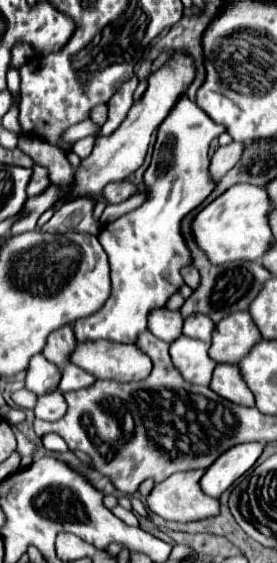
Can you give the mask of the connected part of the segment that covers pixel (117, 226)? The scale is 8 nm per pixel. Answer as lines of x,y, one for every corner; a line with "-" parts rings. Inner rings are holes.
186,96
172,108
172,114
158,126
158,140
148,170
144,172
146,202
136,210
106,224
98,232
98,240
108,254
112,268
112,294
104,308
92,318
82,318
74,324
78,342
86,340
114,340
130,342
138,340
138,334
148,326
150,310
164,308
168,298
184,284
180,270
192,266
190,250
184,242
180,224
186,214
198,208
216,188
216,180
210,174
208,144
212,138
226,132
222,124
216,124

